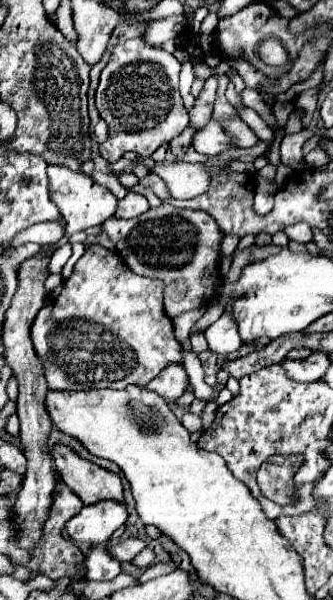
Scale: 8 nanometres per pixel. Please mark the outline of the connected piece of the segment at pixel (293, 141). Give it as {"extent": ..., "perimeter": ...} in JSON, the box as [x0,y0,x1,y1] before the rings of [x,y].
{"extent":[280,128,313,169],"perimeter":[[[306,128],[299,133],[287,134],[280,143],[281,162],[292,169],[302,165],[304,163],[303,144],[312,136],[313,133]]]}

